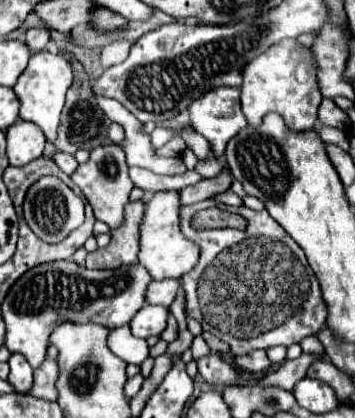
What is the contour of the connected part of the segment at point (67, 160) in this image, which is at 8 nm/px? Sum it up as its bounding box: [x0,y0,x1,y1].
[52,151,78,175]

